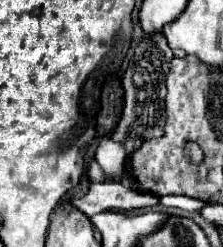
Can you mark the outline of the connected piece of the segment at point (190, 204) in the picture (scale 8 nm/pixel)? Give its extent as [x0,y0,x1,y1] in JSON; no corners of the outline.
[160,195,204,211]

